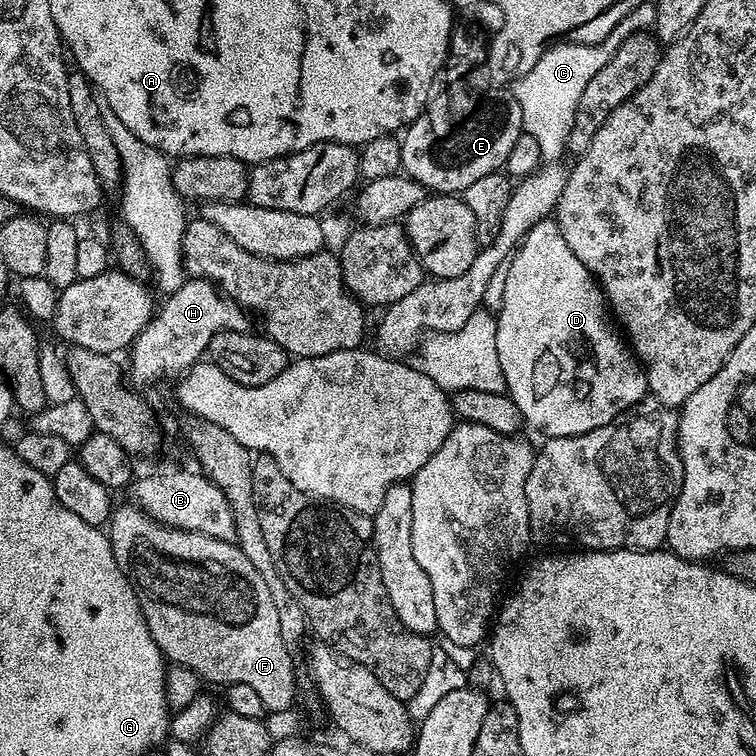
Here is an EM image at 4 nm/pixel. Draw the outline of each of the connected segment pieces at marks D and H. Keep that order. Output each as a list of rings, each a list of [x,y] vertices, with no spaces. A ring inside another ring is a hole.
[[[552,218],[538,221],[524,235],[524,243],[507,261],[506,290],[502,294],[502,306],[496,316],[496,345],[498,346],[498,362],[502,362],[502,374],[507,395],[511,396],[512,401],[518,406],[523,423],[525,425],[533,424],[538,431],[544,432],[545,437],[577,436],[578,434],[586,434],[590,430],[598,430],[602,426],[613,423],[621,414],[635,409],[637,407],[635,404],[643,396],[649,395],[648,378],[644,375],[640,361],[636,359],[631,347],[626,343],[625,337],[614,327],[608,302],[604,298],[604,289],[600,287],[596,277],[590,274],[590,270],[586,270],[586,266],[582,266],[582,262],[578,262],[574,250],[570,250],[570,246],[566,246],[566,238],[562,238],[562,230]]]
[[[191,277],[185,279],[182,287],[169,293],[166,302],[161,304],[157,313],[164,316],[164,320],[172,320],[168,328],[172,328],[172,340],[176,346],[172,348],[180,356],[180,367],[187,371],[192,365],[199,363],[207,353],[207,347],[214,334],[227,332],[244,332],[249,329],[249,315],[245,309],[232,300],[221,296],[219,289],[208,280]]]

